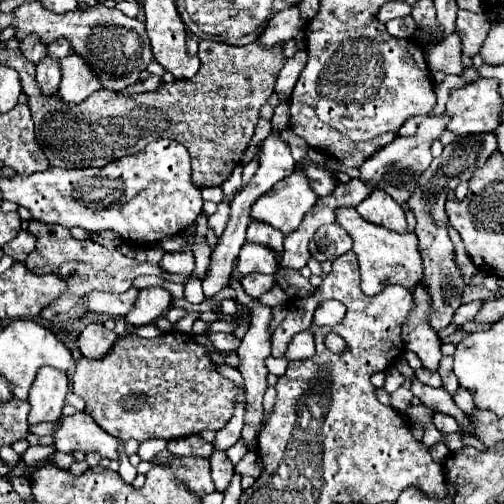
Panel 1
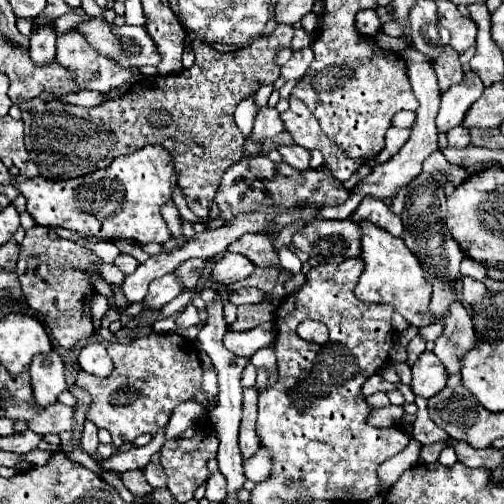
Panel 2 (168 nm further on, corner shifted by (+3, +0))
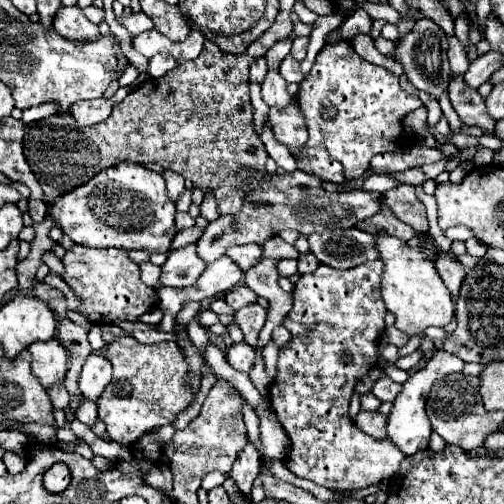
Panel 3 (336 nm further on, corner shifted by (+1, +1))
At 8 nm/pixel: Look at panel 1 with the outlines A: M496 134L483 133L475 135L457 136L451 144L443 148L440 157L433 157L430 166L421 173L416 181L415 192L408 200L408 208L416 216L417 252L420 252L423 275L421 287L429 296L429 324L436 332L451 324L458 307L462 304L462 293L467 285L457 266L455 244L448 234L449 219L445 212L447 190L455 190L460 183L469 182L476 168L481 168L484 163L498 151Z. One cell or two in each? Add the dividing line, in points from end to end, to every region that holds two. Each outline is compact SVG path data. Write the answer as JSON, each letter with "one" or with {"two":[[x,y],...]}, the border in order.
{"A":"one"}

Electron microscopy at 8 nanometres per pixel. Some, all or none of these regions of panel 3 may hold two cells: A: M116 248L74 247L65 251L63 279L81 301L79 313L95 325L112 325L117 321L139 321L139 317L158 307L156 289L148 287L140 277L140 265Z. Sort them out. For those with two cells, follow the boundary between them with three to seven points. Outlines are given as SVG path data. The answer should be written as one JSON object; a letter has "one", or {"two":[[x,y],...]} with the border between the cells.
{"A":"one"}

